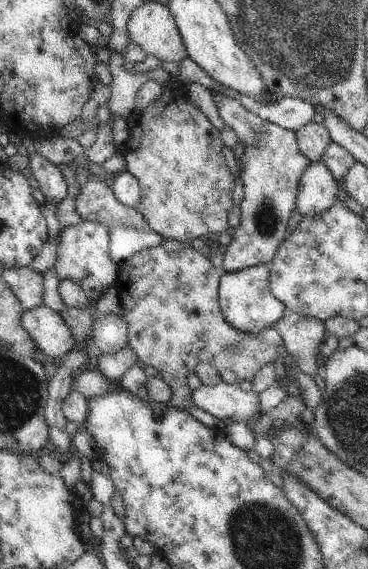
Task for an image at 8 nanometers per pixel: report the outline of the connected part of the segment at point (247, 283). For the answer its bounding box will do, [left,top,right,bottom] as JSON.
[219,263,287,334]

